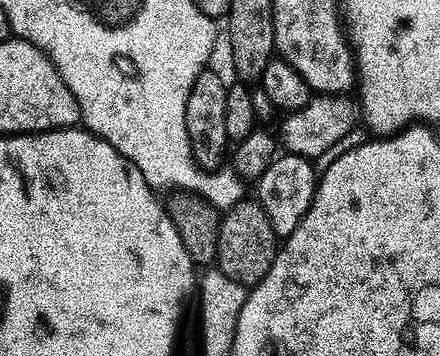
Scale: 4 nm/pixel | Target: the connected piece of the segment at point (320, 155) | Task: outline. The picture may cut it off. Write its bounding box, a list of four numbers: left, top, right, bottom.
[282,94,368,172]

